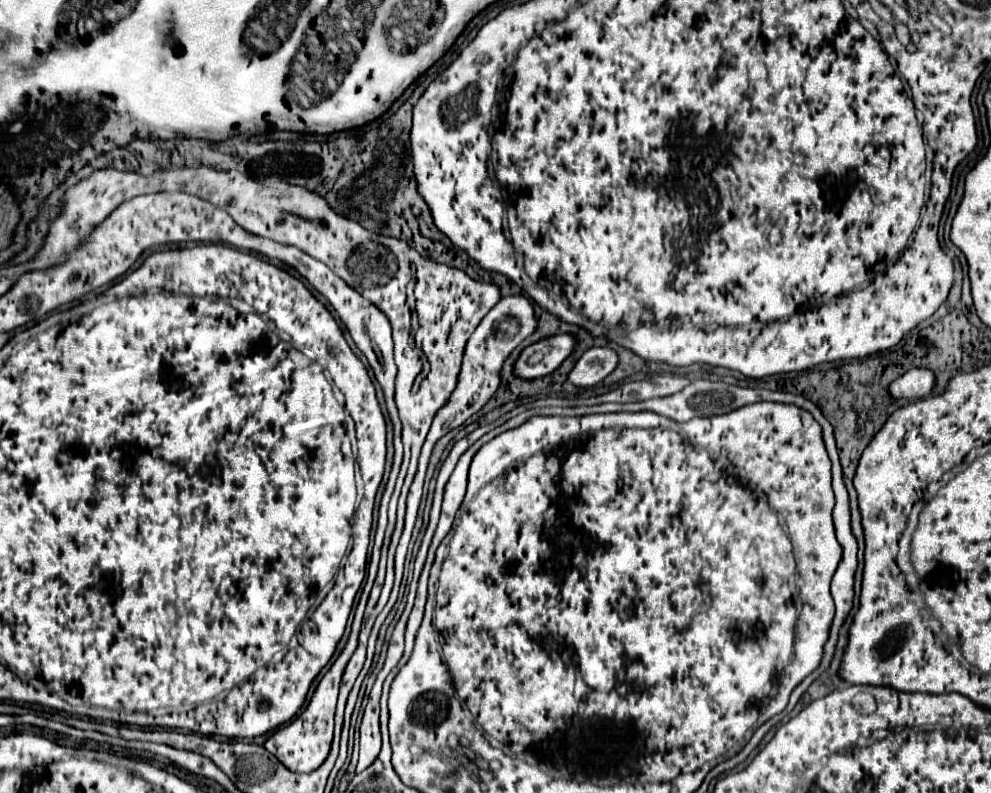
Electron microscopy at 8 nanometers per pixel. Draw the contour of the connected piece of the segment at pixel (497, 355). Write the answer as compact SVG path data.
M503 297L485 317L483 321L477 325L477 329L473 331L473 335L469 337L465 351L463 351L463 363L461 363L461 371L457 377L457 385L451 393L451 397L447 399L447 403L435 413L433 417L433 425L427 433L427 439L423 443L421 455L419 455L419 467L415 473L415 479L411 483L409 495L407 495L407 511L405 511L405 529L401 535L401 541L397 545L397 553L395 553L395 587L391 591L391 599L387 605L393 605L399 593L399 585L401 585L401 575L403 575L403 563L405 563L405 553L407 553L407 545L411 539L411 531L415 525L415 517L417 517L417 509L419 509L419 501L421 501L421 493L423 493L423 481L425 481L425 469L429 463L429 455L433 445L437 443L439 437L443 437L447 431L461 427L473 413L477 413L499 389L499 369L503 365L503 361L509 357L509 353L527 337L535 331L535 315L533 315L533 307L525 297Z

